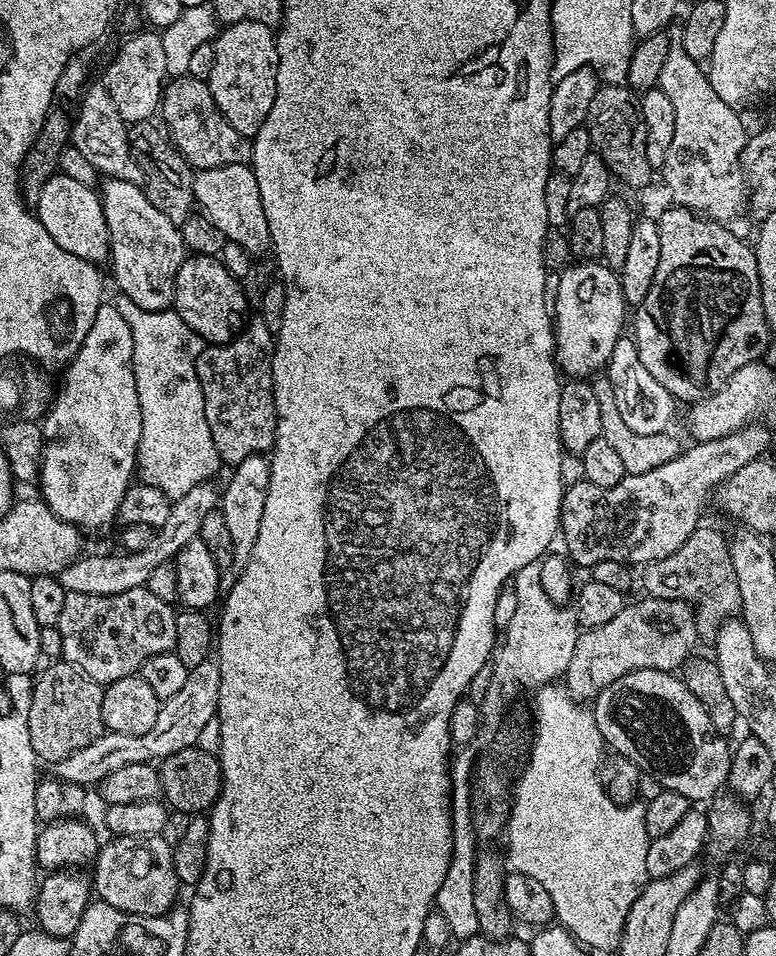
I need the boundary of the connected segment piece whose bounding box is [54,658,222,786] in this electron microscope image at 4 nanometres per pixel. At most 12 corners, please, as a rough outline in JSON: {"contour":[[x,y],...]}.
{"contour":[[219,659],[188,669],[146,734],[105,731],[55,775],[96,786],[197,747],[216,718]]}

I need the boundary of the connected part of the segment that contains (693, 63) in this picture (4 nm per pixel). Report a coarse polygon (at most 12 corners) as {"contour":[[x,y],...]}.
{"contour":[[679,42],[662,169],[679,207],[732,222],[750,200],[750,132]]}

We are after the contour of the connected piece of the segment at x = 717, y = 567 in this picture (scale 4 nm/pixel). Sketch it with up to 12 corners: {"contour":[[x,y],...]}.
{"contour":[[697,530],[643,565],[654,600],[687,600],[701,641],[741,611],[729,537]]}

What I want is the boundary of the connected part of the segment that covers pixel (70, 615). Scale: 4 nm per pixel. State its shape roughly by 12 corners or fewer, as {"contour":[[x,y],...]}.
{"contour":[[147,586],[68,593],[62,660],[107,686],[176,647]]}

